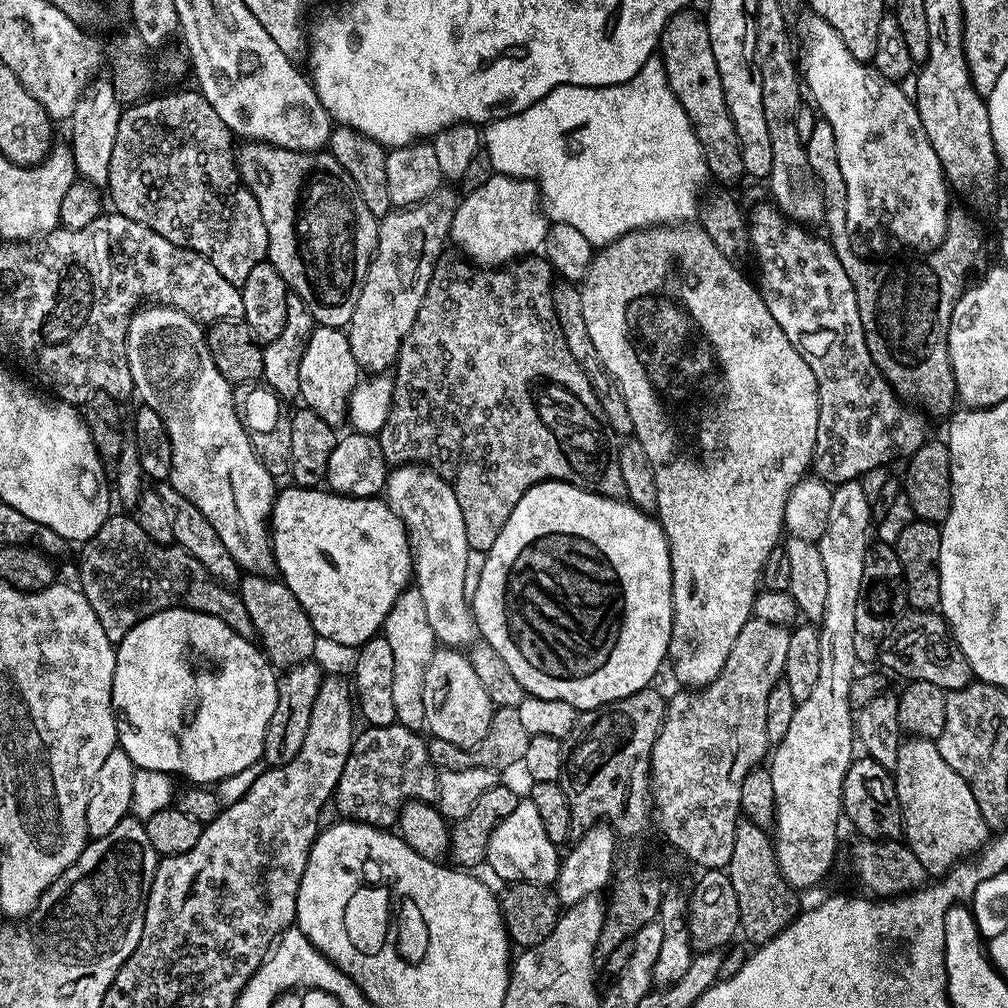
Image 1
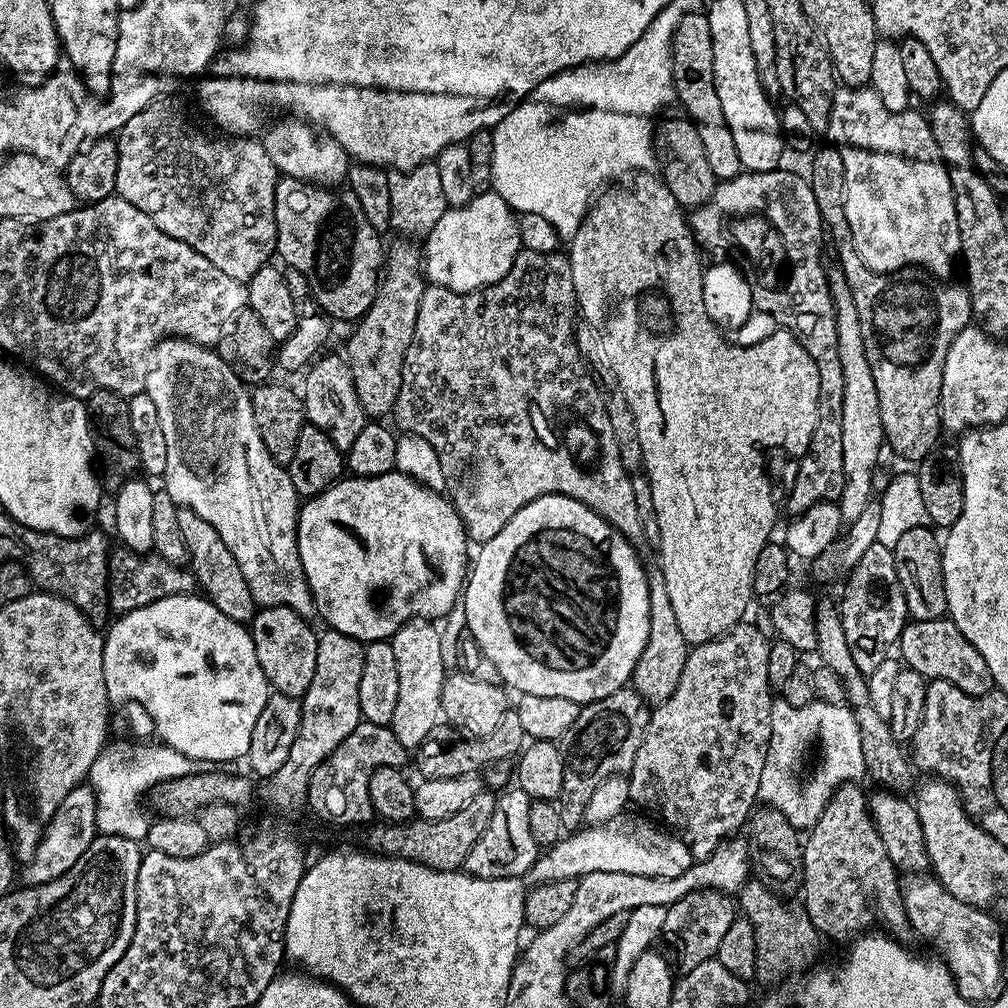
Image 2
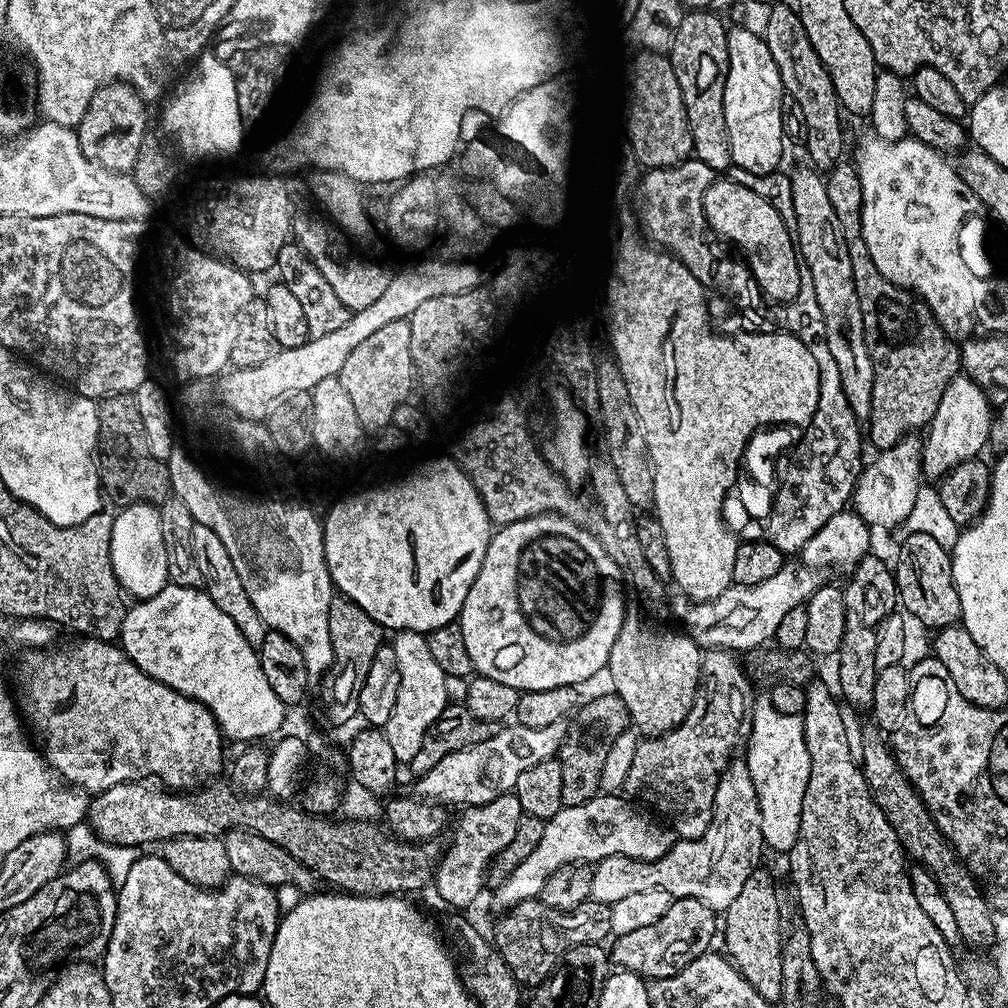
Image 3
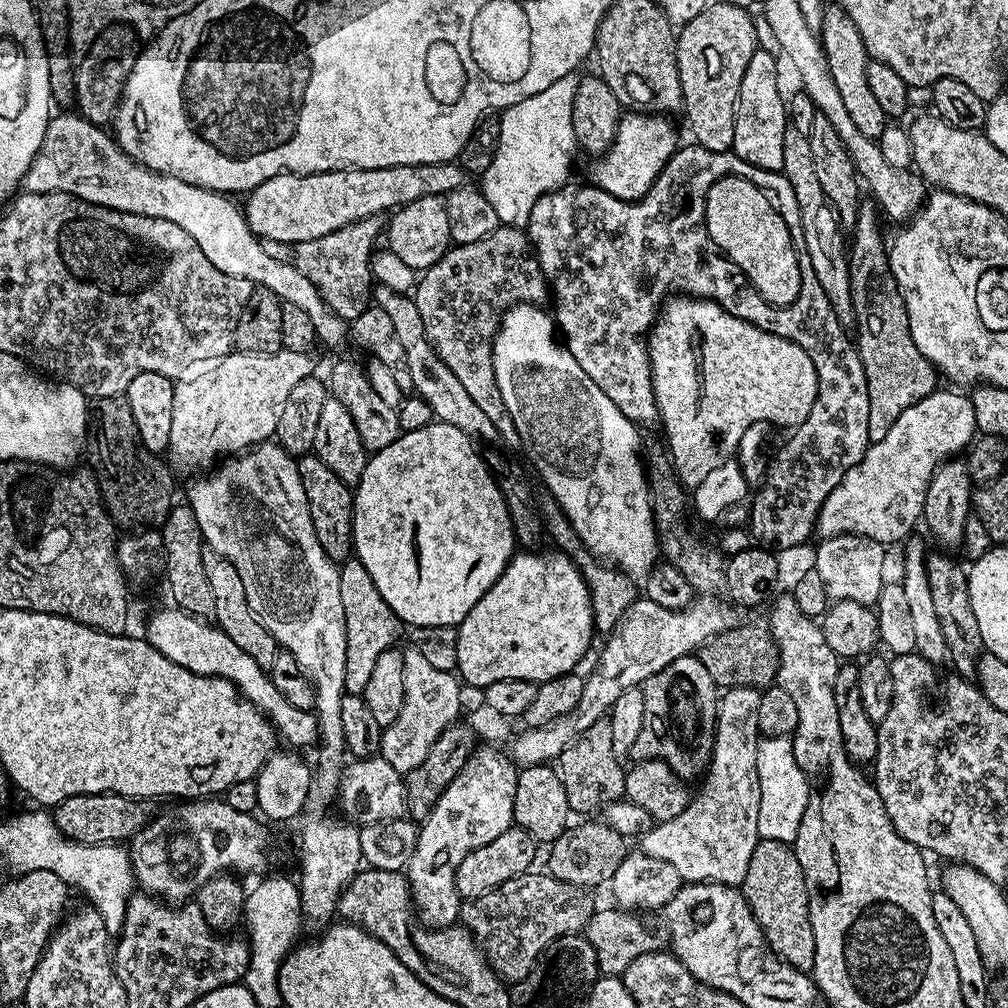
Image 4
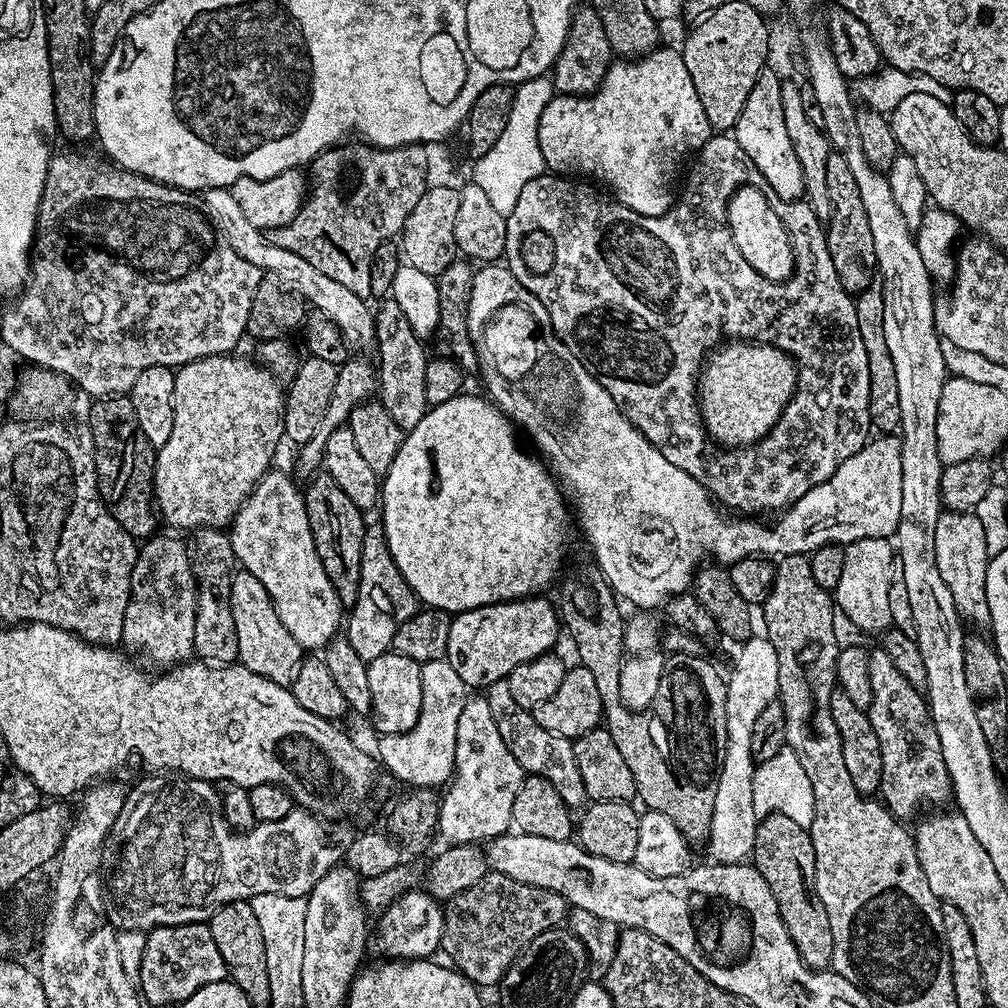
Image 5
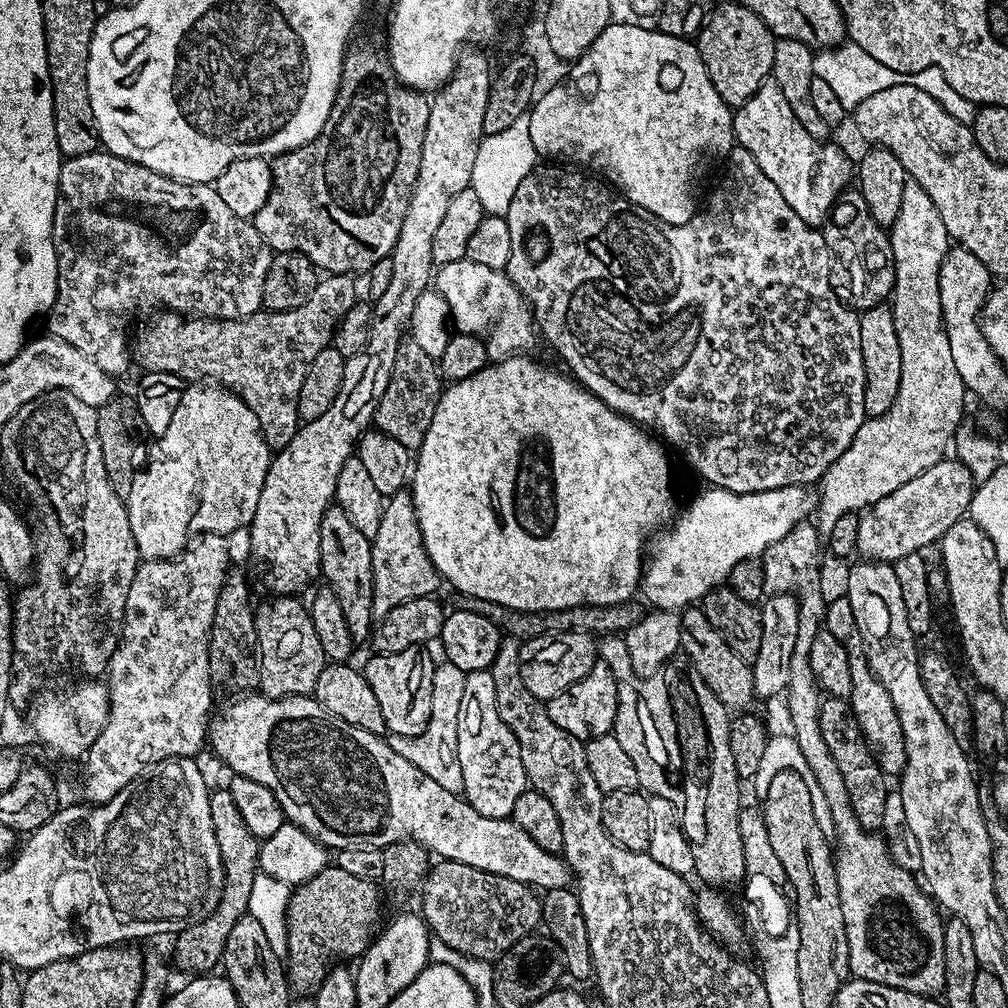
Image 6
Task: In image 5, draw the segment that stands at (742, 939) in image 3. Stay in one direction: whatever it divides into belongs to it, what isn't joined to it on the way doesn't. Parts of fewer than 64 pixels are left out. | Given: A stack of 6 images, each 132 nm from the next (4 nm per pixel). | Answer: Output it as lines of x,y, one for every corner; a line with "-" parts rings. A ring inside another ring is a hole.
770,813
757,823
756,837
752,847
751,863
766,878
774,898
778,902
778,910
794,946
800,951
800,957
810,968
824,970
831,965
834,938
830,934
830,918
826,918
826,906
822,906
822,898
816,893
816,867
814,866
814,846
812,833
788,818
786,814

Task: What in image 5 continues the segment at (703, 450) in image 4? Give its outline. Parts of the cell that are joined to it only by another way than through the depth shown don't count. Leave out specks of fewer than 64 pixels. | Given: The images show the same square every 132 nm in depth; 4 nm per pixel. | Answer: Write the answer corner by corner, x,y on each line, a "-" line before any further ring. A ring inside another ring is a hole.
728,342
717,347
707,357
698,377
700,418
709,436
720,446
753,445
763,439
795,394
797,371
798,365
788,353
767,342

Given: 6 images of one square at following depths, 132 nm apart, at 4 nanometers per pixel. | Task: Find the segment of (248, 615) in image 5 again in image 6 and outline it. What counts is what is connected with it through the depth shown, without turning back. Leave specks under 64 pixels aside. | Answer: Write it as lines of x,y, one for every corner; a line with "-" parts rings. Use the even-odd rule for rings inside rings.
272,596
264,605
255,609
256,614
256,651
260,669
259,691
272,700
284,696
312,696
318,686
318,674
322,674
326,657
318,634
314,634
314,622
305,601
296,596

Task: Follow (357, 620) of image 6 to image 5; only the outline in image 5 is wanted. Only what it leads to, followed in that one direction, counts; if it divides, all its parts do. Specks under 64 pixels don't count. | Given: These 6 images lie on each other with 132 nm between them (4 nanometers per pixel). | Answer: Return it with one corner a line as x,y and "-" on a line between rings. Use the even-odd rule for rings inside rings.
321,471
311,477
309,488
303,489
306,518
310,522
310,530
314,534
314,546
318,550
318,558
326,570
326,578
334,586
341,605
350,606
358,598
358,582
362,566
362,546
364,545
364,529
362,509
350,502
350,497
330,478
330,474

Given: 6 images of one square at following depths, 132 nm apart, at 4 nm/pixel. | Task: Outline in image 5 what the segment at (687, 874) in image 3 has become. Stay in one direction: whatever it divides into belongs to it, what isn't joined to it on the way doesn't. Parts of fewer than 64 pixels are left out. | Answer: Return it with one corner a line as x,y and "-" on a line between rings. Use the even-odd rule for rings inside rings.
753,635
752,639
745,640
739,645
740,653
736,656
736,665
732,673
727,673
726,683
726,750
724,761
720,767
718,778
718,790
714,794
714,814
706,833
708,839
708,852
713,861
722,864
739,864
747,861
752,855
754,838
756,837
756,826
758,817
754,810
753,785
755,770
758,762
752,757
754,746
754,721
758,714
766,710
780,695
780,683
778,682
778,653
774,646
763,635

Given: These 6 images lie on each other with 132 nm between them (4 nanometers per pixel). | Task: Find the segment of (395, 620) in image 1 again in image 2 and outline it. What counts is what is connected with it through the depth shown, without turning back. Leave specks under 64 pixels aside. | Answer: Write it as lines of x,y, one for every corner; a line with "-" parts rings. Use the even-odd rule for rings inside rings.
410,620
401,626
400,629
390,638
394,646
394,659
398,662
398,706
394,706
394,718
391,722
391,729
398,742
406,750
419,749
425,740
433,735
436,728
436,719
441,719
440,695
446,675
444,668
444,648
440,645
440,632
437,625
431,620

